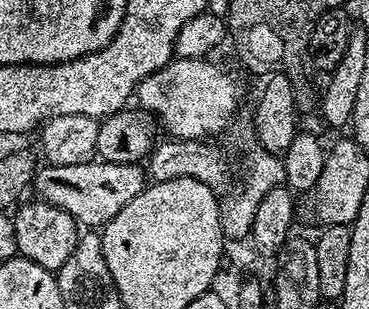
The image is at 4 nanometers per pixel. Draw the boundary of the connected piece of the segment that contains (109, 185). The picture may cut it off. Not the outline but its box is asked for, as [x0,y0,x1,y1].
[33,158,149,230]

